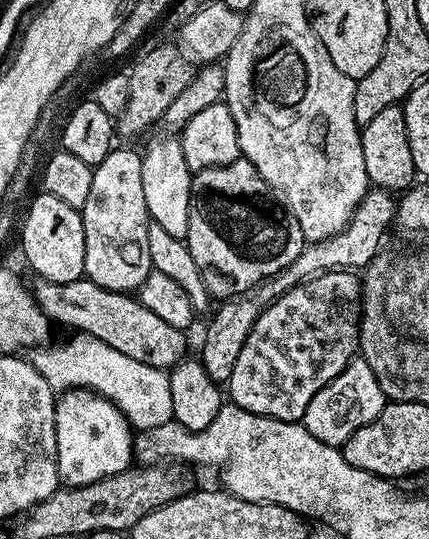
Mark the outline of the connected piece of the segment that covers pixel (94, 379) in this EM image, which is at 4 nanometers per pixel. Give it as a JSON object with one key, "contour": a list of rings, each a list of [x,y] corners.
{"contour":[[[76,333],[71,337],[73,339],[69,343],[53,342],[51,345],[41,345],[31,352],[30,362],[34,369],[38,369],[38,373],[42,373],[42,377],[46,377],[53,391],[96,391],[109,399],[137,432],[149,431],[158,425],[173,422],[168,371],[142,365],[142,361],[133,361],[131,357],[118,353],[118,349],[110,349],[106,341],[98,341],[92,335]]]}

